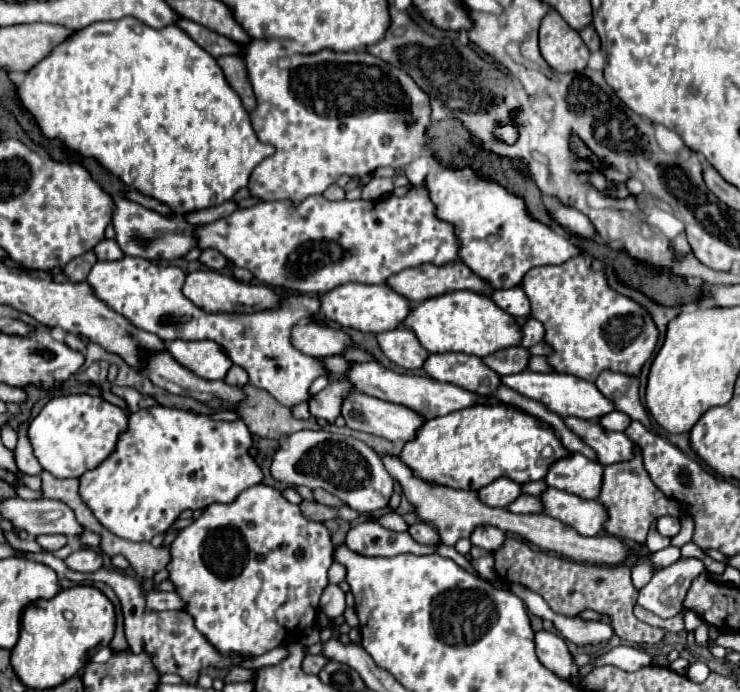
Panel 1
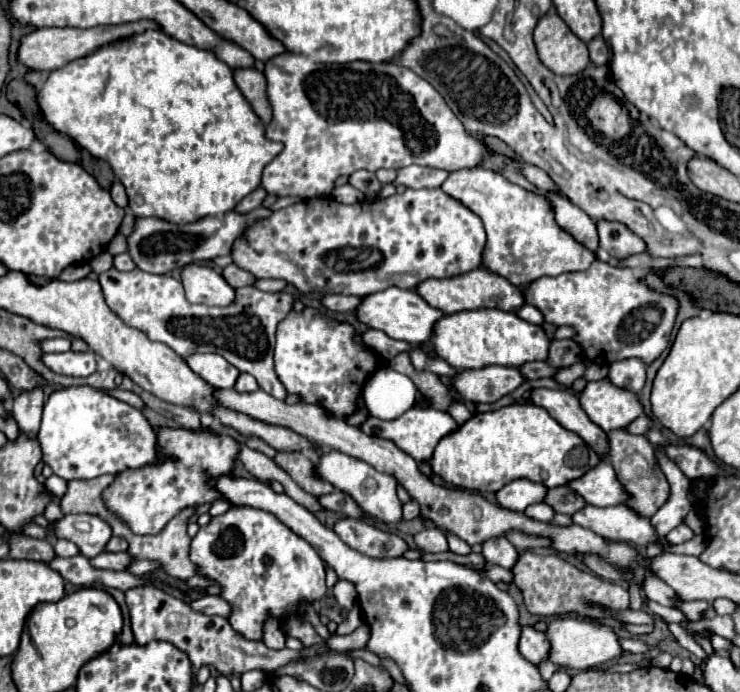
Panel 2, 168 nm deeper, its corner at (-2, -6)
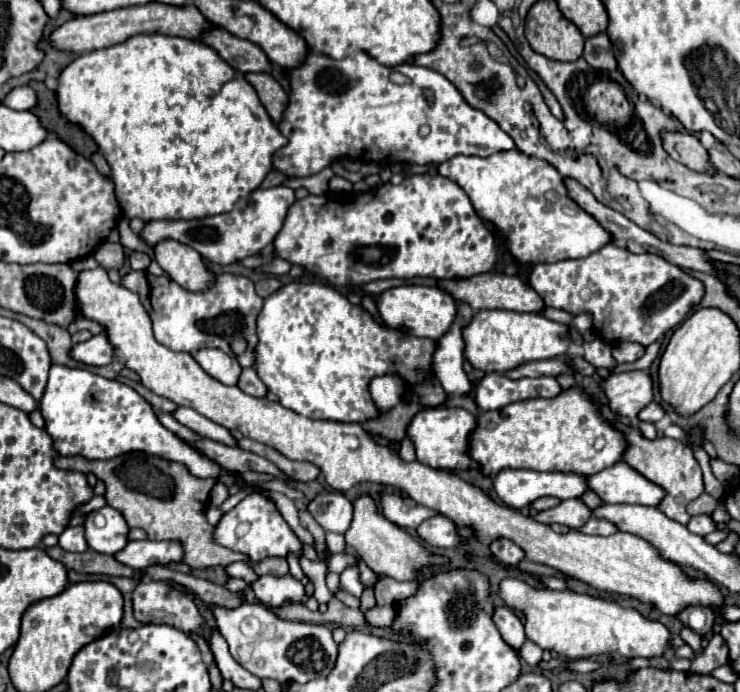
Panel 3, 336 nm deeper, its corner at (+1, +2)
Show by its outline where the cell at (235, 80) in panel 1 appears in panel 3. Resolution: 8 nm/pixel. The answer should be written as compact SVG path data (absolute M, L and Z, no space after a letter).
M264 72L246 74L246 80L256 88L260 102L268 110L270 118L278 124L282 120L286 106L288 106L288 94L286 94L284 86L276 78L272 78L270 74L264 74Z

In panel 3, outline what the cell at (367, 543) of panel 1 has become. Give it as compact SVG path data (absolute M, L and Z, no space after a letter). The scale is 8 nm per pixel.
M324 492L308 504L308 512L324 530L344 534L352 520L352 502L342 492Z

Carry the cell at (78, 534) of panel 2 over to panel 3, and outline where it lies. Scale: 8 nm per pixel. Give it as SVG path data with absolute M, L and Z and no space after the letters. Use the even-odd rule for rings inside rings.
M104 506L96 512L90 512L86 522L84 522L84 528L86 528L86 534L88 534L88 544L96 552L114 556L116 552L120 552L130 542L130 538L128 538L130 528L128 528L124 516L110 506ZM96 512L104 516L104 520L106 520L104 526L94 524Z

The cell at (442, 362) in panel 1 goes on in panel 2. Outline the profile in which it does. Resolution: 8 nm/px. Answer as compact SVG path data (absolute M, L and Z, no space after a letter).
M485 366L485 368L471 368L471 370L459 370L451 378L453 390L463 398L471 402L491 404L499 398L511 394L517 390L525 378L519 374L517 368L511 366Z

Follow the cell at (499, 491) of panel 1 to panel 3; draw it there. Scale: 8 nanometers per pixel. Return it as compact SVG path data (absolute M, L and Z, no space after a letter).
M506 468L494 476L494 490L498 498L510 508L524 508L542 496L554 496L560 500L580 498L588 488L588 478L574 472L536 472L536 470L512 470Z

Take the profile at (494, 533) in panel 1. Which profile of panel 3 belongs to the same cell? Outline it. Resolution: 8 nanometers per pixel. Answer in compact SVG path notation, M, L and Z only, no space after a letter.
M498 538L496 542L490 544L490 552L504 564L518 564L520 560L524 560L524 550L520 546L516 546L512 540L506 538Z

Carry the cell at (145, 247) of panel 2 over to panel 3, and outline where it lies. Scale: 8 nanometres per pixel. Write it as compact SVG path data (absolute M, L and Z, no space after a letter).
M288 186L258 188L252 196L238 200L234 204L234 208L226 214L218 214L218 216L210 216L210 218L202 218L202 220L148 222L142 232L142 240L146 240L150 246L154 246L156 242L160 242L164 238L174 238L174 240L198 250L204 260L208 260L212 264L228 266L228 264L240 262L248 256L254 256L256 252L266 248L280 232L284 218L288 214L290 206L294 204L294 200L296 200L294 190Z

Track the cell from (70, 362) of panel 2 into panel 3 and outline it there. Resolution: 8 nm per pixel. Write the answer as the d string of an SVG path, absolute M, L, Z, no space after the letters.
M106 334L92 336L86 342L74 344L72 354L76 354L78 362L84 362L88 366L106 366L114 362L114 346Z

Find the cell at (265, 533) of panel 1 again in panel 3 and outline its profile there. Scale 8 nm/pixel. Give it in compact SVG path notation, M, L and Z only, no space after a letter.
M262 494L246 496L238 506L234 506L230 512L222 516L222 520L216 524L216 542L236 552L248 554L250 566L266 556L286 556L288 552L300 556L300 546L302 546L298 536L292 532L292 528L278 512L276 504Z

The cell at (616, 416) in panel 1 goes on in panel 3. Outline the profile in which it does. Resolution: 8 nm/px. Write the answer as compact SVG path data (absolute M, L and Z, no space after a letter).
M652 402L652 404L648 404L640 414L638 414L638 418L640 420L644 420L644 422L658 422L660 418L664 416L664 406L662 404L658 404L658 402Z

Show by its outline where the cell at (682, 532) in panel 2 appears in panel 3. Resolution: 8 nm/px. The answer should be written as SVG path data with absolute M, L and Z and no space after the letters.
M692 516L688 522L688 530L698 536L706 536L716 530L716 522L710 516Z

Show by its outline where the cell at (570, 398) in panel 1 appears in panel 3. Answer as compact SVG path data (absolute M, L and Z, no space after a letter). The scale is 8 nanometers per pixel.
M646 370L610 374L602 380L602 390L610 398L610 410L632 420L654 400L652 376Z

